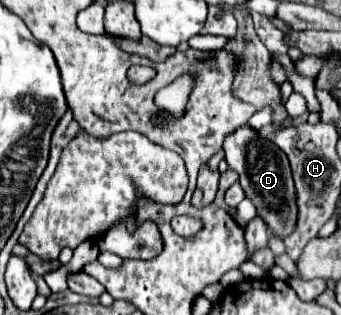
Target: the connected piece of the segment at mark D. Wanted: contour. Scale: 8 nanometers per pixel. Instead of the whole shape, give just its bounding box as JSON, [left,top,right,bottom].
[224,127,298,237]

